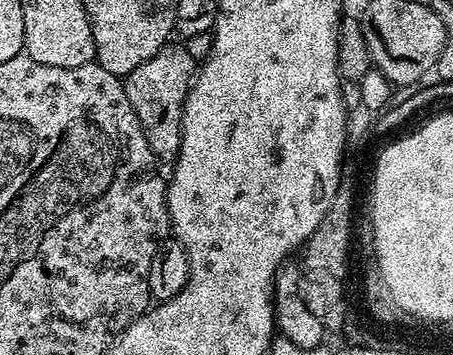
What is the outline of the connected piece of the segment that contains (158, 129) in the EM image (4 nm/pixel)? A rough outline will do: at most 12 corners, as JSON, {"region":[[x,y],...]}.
{"region":[[181,42],[124,76],[155,159],[173,161],[196,62]]}

